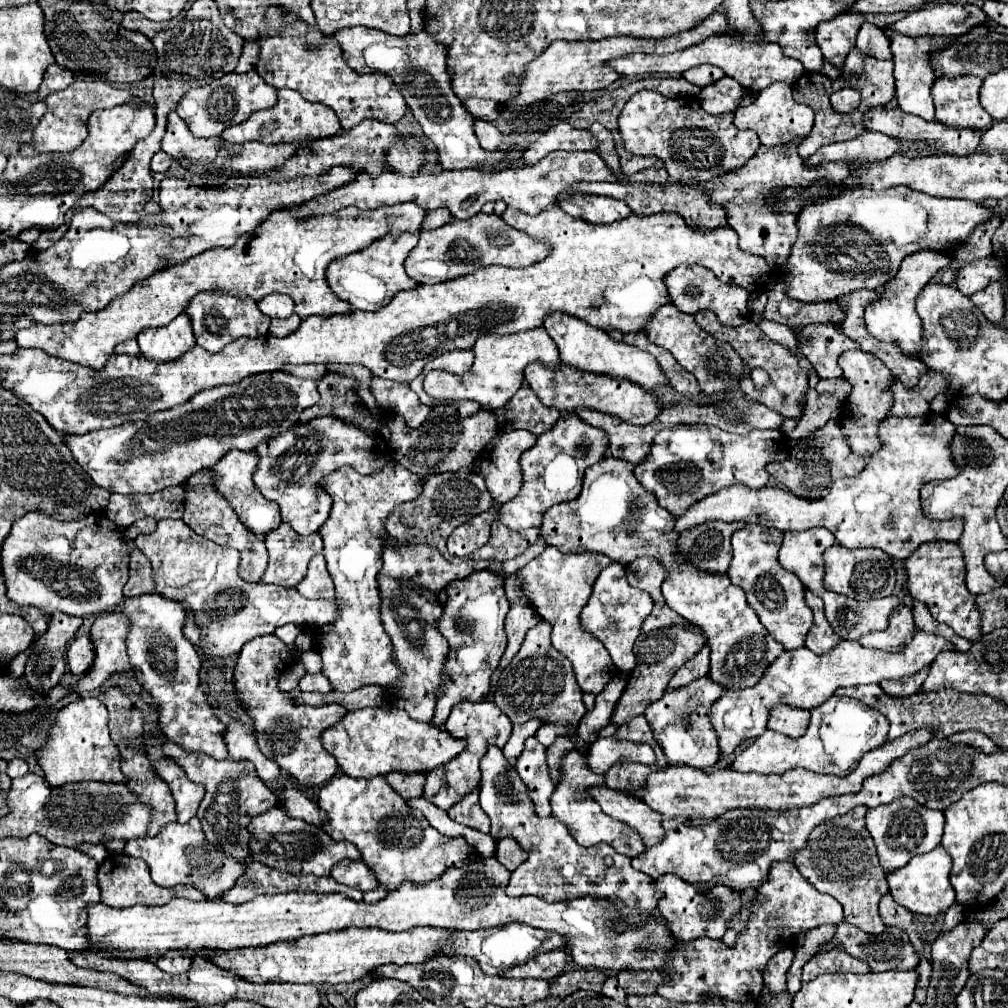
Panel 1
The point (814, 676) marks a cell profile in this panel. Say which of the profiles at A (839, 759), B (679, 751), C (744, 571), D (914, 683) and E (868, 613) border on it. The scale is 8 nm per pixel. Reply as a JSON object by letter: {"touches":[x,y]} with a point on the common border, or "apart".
{"A":{"touches":[822,702]},"B":{"touches":[712,724]},"C":{"touches":[794,649]},"D":{"touches":[904,678]},"E":{"touches":[849,639]}}

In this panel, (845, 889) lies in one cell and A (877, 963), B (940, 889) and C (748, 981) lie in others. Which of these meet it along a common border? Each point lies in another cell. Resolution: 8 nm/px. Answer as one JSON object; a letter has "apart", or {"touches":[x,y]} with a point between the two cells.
{"A":{"touches":[864,930]},"B":{"touches":[887,882]},"C":{"touches":[820,890]}}

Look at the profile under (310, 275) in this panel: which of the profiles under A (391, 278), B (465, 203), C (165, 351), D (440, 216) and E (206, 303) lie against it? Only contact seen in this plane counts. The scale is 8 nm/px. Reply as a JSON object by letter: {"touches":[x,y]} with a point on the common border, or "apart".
{"A":{"touches":[355,252]},"B":{"touches":[362,208]},"C":{"touches":[159,326]},"D":{"touches":[423,221]},"E":{"touches":[219,289]}}

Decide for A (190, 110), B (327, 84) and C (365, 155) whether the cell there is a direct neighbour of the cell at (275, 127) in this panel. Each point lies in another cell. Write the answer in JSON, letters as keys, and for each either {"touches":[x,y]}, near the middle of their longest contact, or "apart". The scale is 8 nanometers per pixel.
{"A":{"touches":[251,115]},"B":{"touches":[314,102]},"C":{"touches":[324,137]}}

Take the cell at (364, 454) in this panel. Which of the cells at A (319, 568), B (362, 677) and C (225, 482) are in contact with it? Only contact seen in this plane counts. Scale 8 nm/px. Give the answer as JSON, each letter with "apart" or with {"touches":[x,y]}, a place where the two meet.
{"A":"apart","B":{"touches":[331,473]},"C":{"touches":[261,492]}}

